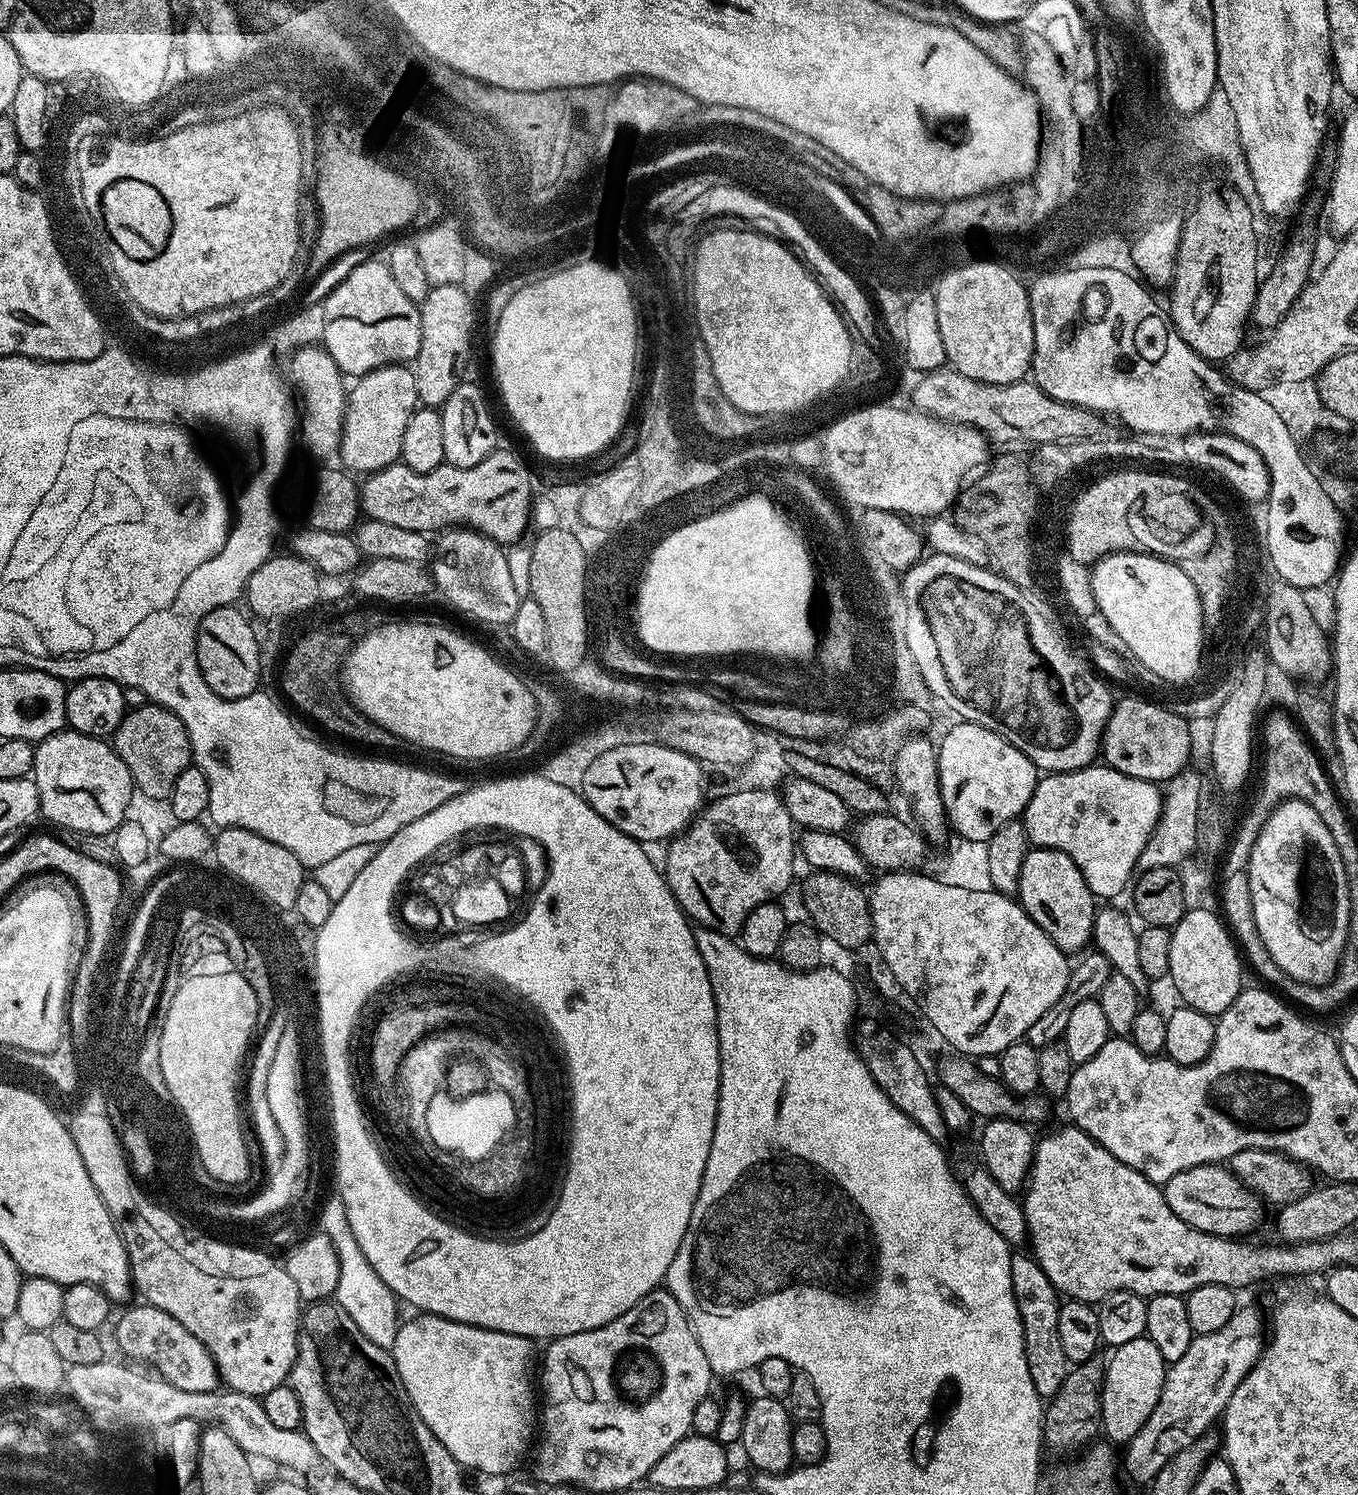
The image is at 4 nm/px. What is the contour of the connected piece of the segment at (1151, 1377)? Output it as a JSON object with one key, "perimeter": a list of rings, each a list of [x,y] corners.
{"perimeter":[[[1147,1335],[1139,1336],[1131,1342],[1113,1349],[1107,1359],[1106,1372],[1101,1384],[1101,1429],[1111,1443],[1126,1444],[1136,1436],[1154,1412],[1165,1385],[1167,1364],[1158,1351],[1158,1346],[1150,1342]]]}

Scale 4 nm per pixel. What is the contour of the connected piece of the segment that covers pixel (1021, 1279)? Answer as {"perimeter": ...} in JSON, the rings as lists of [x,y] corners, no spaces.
{"perimeter":[[[1028,1254],[1013,1255],[1010,1262],[1010,1282],[1024,1327],[1024,1349],[1026,1366],[1030,1366],[1030,1379],[1034,1381],[1034,1390],[1038,1390],[1040,1397],[1051,1398],[1058,1394],[1059,1387],[1066,1381],[1070,1369],[1066,1354],[1062,1350],[1062,1342],[1058,1338],[1061,1297],[1050,1282],[1050,1278],[1046,1278],[1040,1263]]]}

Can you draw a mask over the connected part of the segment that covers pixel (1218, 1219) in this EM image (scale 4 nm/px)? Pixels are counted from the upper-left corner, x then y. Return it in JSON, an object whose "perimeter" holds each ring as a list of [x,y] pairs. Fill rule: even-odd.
{"perimeter":[[[1223,1163],[1203,1164],[1182,1170],[1162,1187],[1166,1206],[1170,1206],[1170,1210],[1174,1210],[1178,1218],[1182,1218],[1182,1222],[1194,1226],[1194,1230],[1215,1236],[1247,1237],[1247,1232],[1252,1232],[1259,1226],[1264,1208],[1266,1209],[1265,1201],[1250,1191]]]}

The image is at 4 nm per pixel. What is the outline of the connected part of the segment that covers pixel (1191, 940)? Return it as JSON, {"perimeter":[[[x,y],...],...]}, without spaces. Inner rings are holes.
{"perimeter":[[[1190,909],[1171,929],[1171,934],[1168,976],[1177,994],[1184,999],[1181,1001],[1202,1014],[1220,1017],[1242,991],[1242,952],[1228,924],[1215,911]]]}

